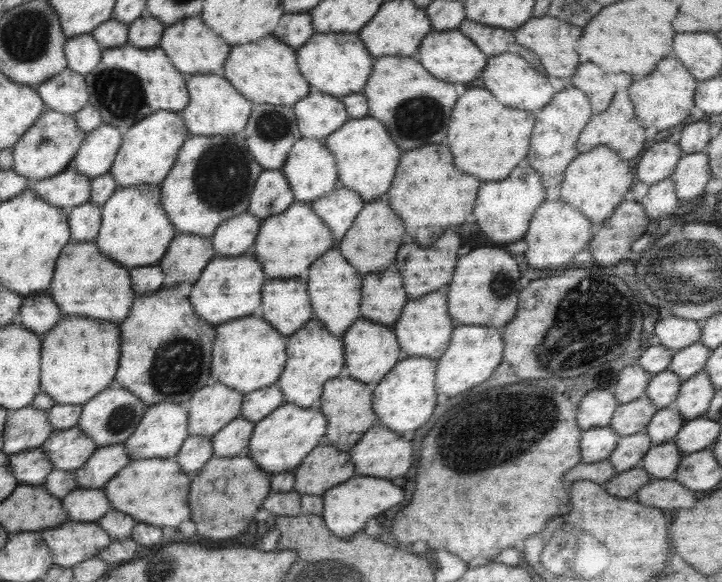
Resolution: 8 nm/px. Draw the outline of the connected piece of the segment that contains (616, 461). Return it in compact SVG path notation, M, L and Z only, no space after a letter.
M645 432L620 437L608 461L617 473L634 469L639 467L651 447L651 440Z

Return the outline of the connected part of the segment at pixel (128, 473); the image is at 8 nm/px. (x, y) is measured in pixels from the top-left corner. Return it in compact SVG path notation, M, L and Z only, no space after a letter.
M175 457L131 460L102 488L113 509L131 516L138 523L152 524L158 528L176 528L190 518L188 490L190 478L182 472Z

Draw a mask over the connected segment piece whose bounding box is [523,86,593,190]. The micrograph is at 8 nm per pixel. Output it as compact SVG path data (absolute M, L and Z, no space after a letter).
M566 87L555 92L552 100L536 114L536 124L530 140L530 150L523 164L536 170L545 189L562 182L564 171L574 158L578 157L577 142L586 123L592 118L593 110L586 93L576 87Z

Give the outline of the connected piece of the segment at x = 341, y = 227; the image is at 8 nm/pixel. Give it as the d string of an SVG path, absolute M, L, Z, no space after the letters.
M339 183L334 190L315 199L310 206L314 214L329 226L335 242L340 242L365 203L359 194Z

